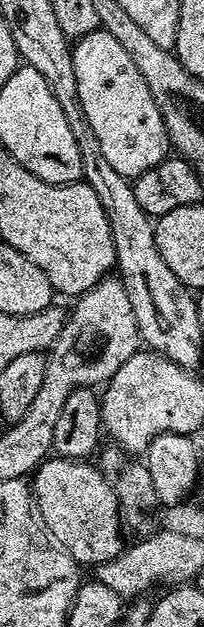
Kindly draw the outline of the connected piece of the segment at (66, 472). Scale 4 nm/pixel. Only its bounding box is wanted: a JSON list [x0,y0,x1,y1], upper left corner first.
[33,457,125,568]

